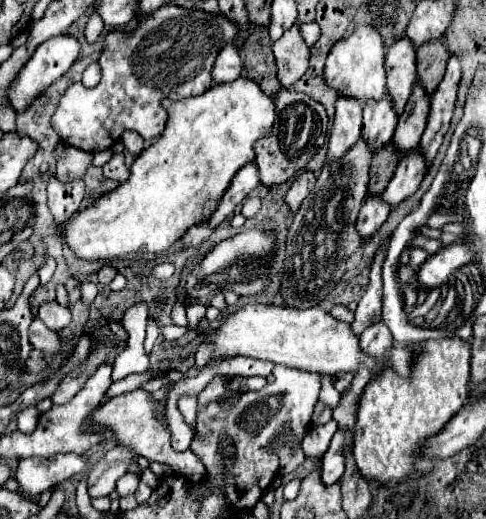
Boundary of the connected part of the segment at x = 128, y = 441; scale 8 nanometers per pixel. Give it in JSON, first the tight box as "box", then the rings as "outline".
{"box":[93,389,205,481],"outline":[[[137,389],[131,393],[123,393],[119,397],[109,399],[105,405],[101,405],[101,409],[97,409],[93,413],[93,427],[101,427],[101,429],[111,429],[113,435],[117,437],[119,445],[129,447],[131,451],[135,451],[139,457],[147,457],[149,461],[159,461],[159,463],[167,463],[171,467],[175,467],[177,475],[189,475],[191,481],[201,481],[205,466],[201,460],[190,450],[177,452],[171,447],[171,431],[169,431],[169,421],[165,417],[165,413],[159,413],[159,401],[153,399],[153,393],[145,391],[145,389]]]}

